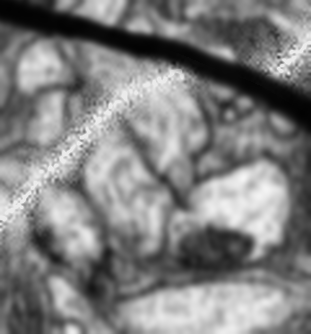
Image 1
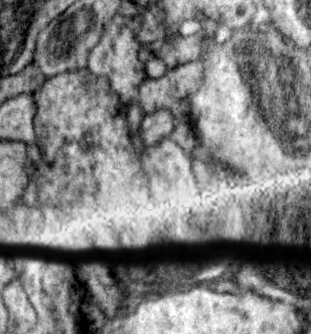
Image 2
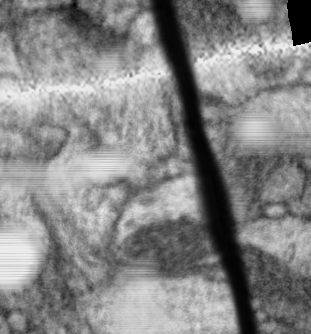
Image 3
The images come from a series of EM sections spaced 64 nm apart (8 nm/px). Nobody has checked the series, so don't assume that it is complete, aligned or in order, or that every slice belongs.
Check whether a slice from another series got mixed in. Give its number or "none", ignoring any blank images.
none

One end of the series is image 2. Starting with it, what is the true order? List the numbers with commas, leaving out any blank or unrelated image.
2, 3, 1

